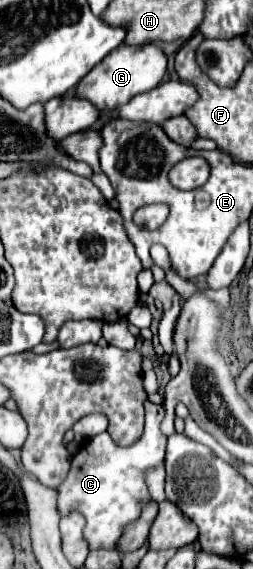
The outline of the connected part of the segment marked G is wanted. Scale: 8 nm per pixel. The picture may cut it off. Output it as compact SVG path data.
M121 44L119 48L115 48L115 52L105 56L87 76L83 76L83 80L79 80L79 86L75 88L75 96L85 98L99 112L115 110L121 104L127 104L133 96L159 86L165 72L167 72L167 56L155 44L145 44L145 46Z

